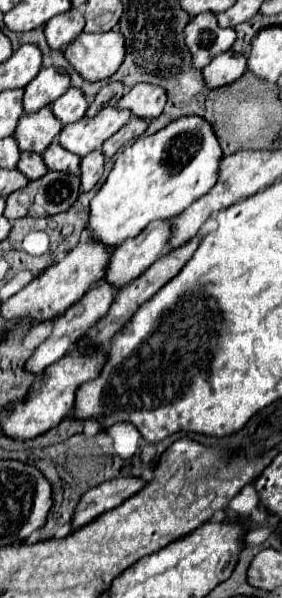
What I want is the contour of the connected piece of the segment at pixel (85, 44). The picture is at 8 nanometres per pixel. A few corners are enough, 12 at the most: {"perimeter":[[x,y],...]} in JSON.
{"perimeter":[[118,30],[82,32],[64,54],[84,80],[106,80],[126,58]]}

